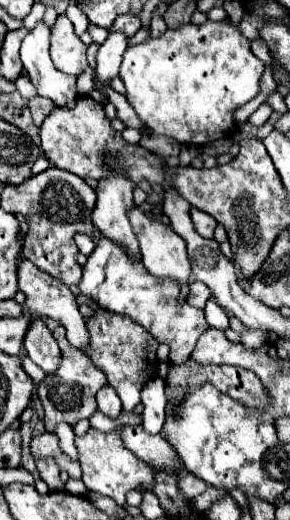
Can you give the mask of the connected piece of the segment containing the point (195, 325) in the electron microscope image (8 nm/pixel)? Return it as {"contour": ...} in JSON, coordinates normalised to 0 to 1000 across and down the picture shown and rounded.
{"contour":[[[369,456],[334,460],[334,475],[286,513],[286,533],[266,556],[272,567],[328,579],[348,594],[445,606],[541,656],[576,660],[590,667],[583,694],[597,702],[631,702],[652,694],[686,644],[721,629],[693,594],[666,594],[645,587],[645,579],[617,583],[617,548],[603,540],[548,540],[521,533],[486,506],[459,506],[445,490]]]}

